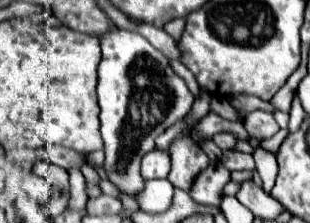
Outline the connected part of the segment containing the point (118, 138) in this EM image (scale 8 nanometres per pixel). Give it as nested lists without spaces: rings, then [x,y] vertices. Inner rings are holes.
[[[112,29],[112,33],[102,33],[102,35],[98,35],[98,41],[100,41],[100,47],[102,47],[102,63],[100,63],[100,69],[98,69],[98,99],[100,99],[100,133],[102,133],[102,141],[104,141],[104,171],[106,171],[106,177],[108,177],[108,181],[112,183],[112,185],[116,185],[116,189],[120,191],[120,193],[126,193],[126,195],[130,195],[130,197],[136,197],[142,189],[144,189],[144,179],[142,179],[142,175],[140,175],[140,159],[148,153],[148,151],[154,151],[154,139],[160,135],[160,133],[164,133],[170,125],[174,125],[176,121],[180,121],[188,111],[190,111],[190,107],[192,107],[192,103],[194,103],[194,95],[190,93],[190,89],[186,87],[186,83],[184,83],[184,79],[180,79],[172,69],[170,69],[170,65],[168,65],[168,59],[160,53],[160,51],[156,51],[142,35],[138,35],[136,31],[126,31],[126,29]]]

